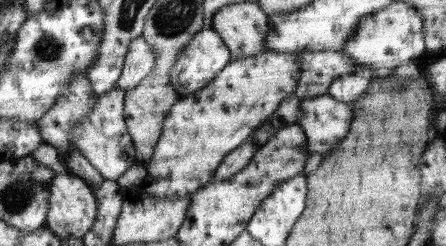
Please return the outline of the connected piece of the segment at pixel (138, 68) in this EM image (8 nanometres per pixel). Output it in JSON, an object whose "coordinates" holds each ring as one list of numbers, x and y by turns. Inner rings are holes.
{"coordinates":[[142,36,132,40,123,66,118,86,126,91,136,88,140,81,146,79,155,69,155,53,152,45]]}

